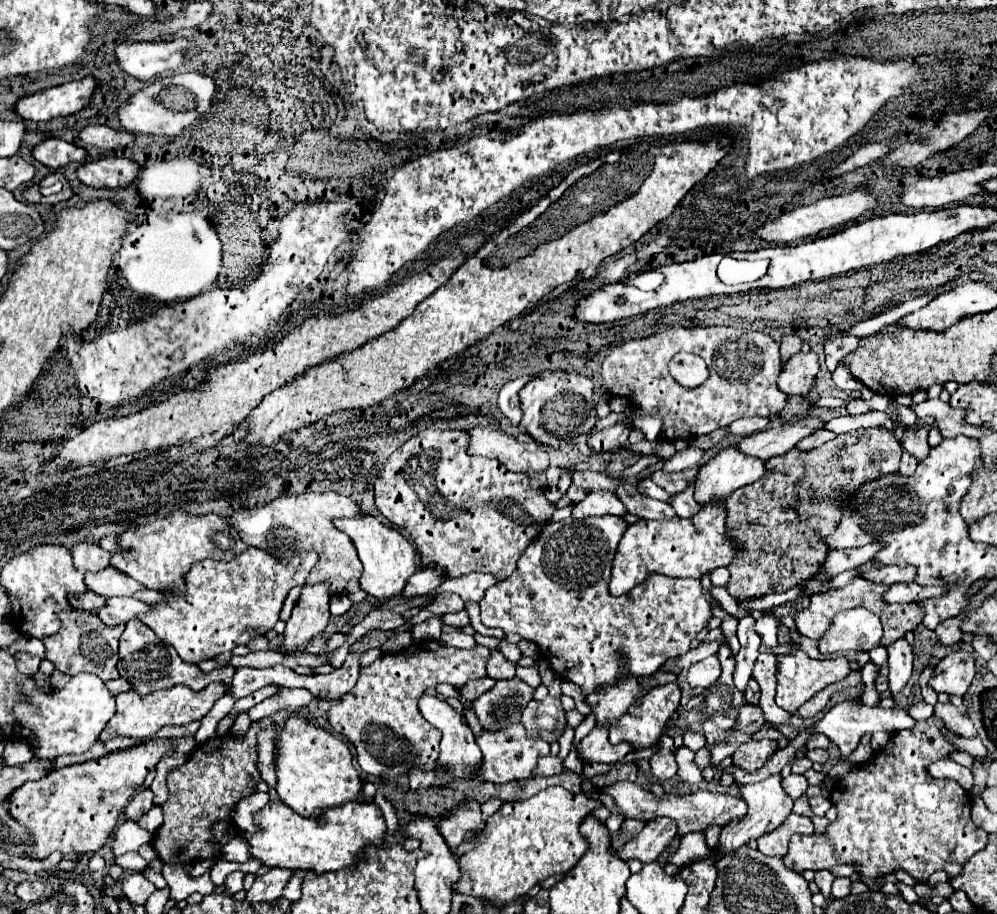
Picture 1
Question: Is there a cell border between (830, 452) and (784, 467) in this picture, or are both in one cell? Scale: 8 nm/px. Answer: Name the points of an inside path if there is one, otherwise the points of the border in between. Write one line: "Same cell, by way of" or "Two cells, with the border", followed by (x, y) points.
Same cell, by way of (806, 459)

